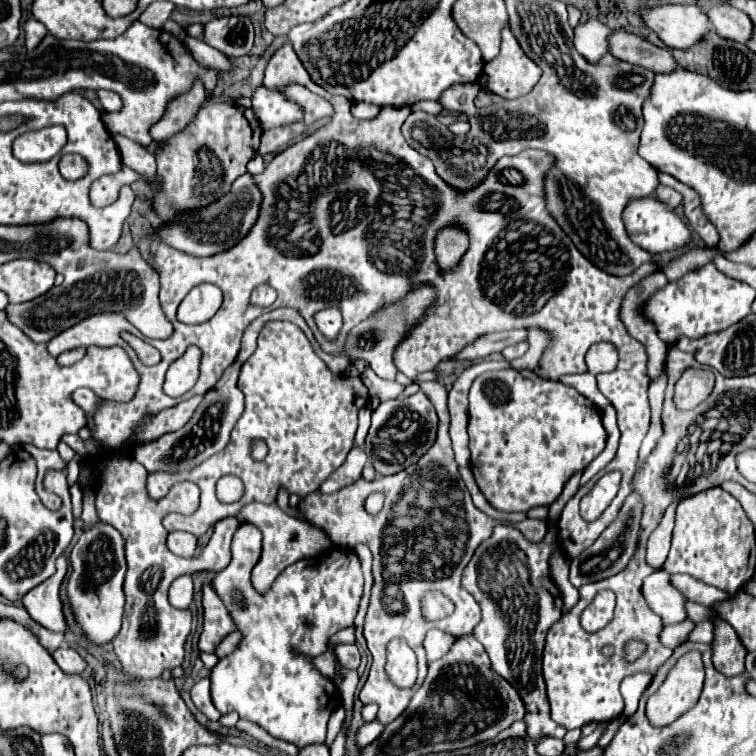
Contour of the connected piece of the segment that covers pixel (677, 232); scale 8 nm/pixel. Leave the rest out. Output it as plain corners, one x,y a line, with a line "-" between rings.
646,197
646,199
636,199
630,201
626,211
624,211
624,225
632,237
634,243
638,243
642,249
650,253
666,253
666,251
676,251
692,241
692,233
688,223
684,223
674,211
670,211
664,203
660,203
656,197

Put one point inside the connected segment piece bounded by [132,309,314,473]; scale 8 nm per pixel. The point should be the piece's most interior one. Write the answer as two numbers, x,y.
209,428

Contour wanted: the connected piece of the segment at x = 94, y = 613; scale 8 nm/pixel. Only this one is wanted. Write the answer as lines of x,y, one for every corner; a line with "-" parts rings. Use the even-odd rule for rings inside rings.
96,521
92,527
86,527
84,533
80,535
78,543
72,549
70,563
72,563
72,575
68,579
70,605
86,637
100,647
106,641
112,641
122,625
124,611
122,583
126,573
124,537
112,525

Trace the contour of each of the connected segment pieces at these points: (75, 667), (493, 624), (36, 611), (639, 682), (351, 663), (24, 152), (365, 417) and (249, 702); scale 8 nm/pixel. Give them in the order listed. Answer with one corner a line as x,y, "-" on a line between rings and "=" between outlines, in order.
68,645
60,647
58,651
54,651
52,657
54,657
54,661
58,663
58,667
60,667
64,673
68,673
68,675
80,675
80,673
84,673
86,667
88,667
86,661
80,657
80,653
74,651
74,649
68,647
=
496,525
490,539
486,539
466,565
462,575
462,587
472,593
482,609
482,621
474,627
474,637
484,645
490,655
492,667
502,675
526,703
528,735
538,743
542,737
566,735
566,729
550,719
550,705
546,697
546,685
542,677
542,649
546,631
560,621
562,599
554,583
530,583
518,581
520,577
550,575
548,559
556,549
556,531
548,529
540,543
530,543
518,529
510,525
=
60,555
56,561
56,573
38,587
34,587
30,593
26,593
22,599
30,617
42,627
56,633
68,633
64,619
64,605
60,599
60,585
66,577
66,567
68,567
66,557
=
638,671
622,681
620,693
622,693
624,703
626,703
626,707
624,707
626,717
630,717
638,709
638,699
644,693
644,689
650,685
650,681
652,681
652,675
646,671
=
336,645
336,655
344,669
358,669
360,651
356,645
=
62,126
28,131
14,141
14,155
24,163
50,161
62,151
66,142
67,133
=
369,407
360,409
358,413
358,428
356,431
356,445
362,445
364,439
366,439
366,433
368,433
368,427
370,427
370,411
=
242,523
232,539
232,561
226,569
216,573
212,583
214,591
220,595
230,615
234,617
238,629
244,633
242,645
232,655
220,659
210,673
212,701
222,711
222,715
236,711
240,719
260,725
276,739
294,743
298,749
314,743
324,743
328,719
338,703
336,697
338,689
332,679
320,675
310,665
310,659
322,655
328,649
328,639
336,631
350,627
354,623
364,587
360,559
350,549
336,547
326,552
326,555
296,561
278,575
278,579
274,581
268,593
260,595
250,583
250,571
258,563
260,553
262,553
262,533
252,523

